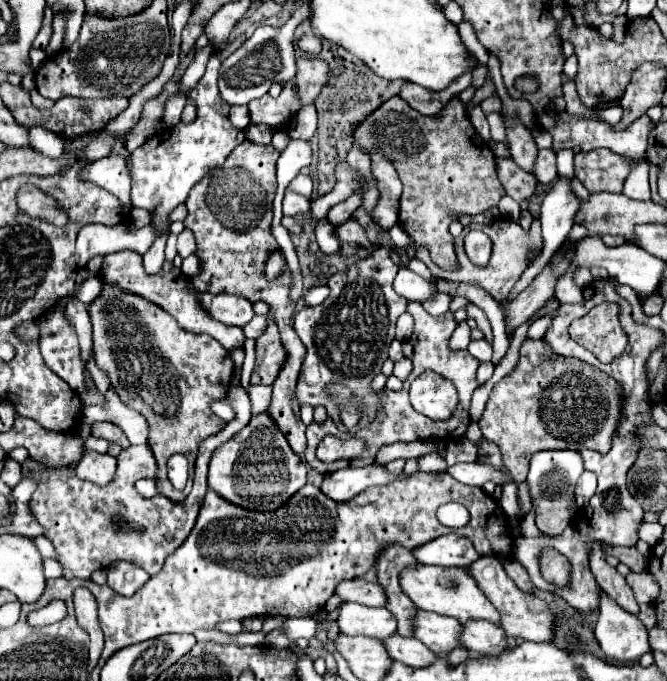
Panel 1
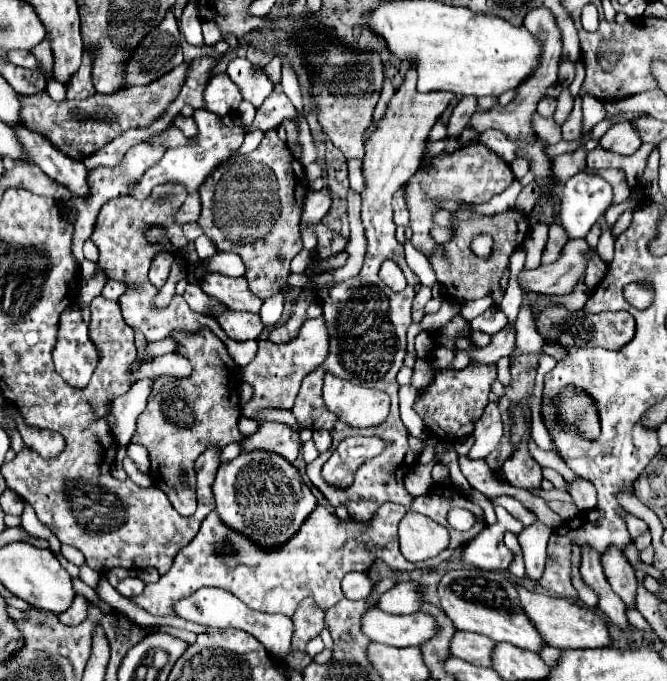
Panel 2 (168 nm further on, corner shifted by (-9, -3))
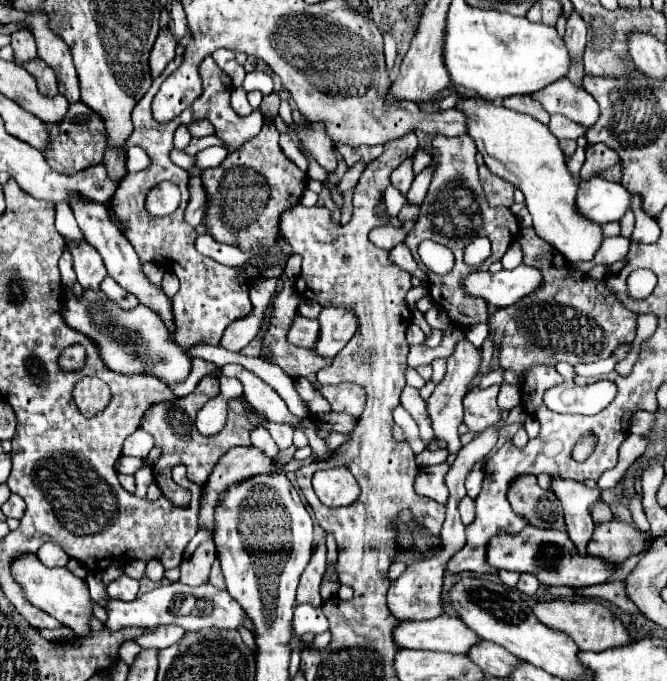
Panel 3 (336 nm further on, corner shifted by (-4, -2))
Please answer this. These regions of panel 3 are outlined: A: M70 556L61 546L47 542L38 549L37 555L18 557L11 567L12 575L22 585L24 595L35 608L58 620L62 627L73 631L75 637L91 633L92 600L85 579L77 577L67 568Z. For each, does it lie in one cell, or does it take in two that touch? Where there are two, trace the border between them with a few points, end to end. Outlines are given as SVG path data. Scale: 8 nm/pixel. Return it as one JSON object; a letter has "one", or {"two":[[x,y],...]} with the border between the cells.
{"A":{"two":[[37,555],[48,567],[66,567]]}}

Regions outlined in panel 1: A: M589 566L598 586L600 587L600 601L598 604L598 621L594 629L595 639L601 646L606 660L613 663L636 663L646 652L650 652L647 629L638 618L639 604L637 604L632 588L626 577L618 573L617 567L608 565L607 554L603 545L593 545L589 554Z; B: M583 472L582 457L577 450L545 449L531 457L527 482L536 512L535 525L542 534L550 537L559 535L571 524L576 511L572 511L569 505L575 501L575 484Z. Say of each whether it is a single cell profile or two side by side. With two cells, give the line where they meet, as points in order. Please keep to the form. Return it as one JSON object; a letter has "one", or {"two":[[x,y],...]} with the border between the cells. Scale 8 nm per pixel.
{"A":{"two":[[600,589],[623,609],[636,615]]},"B":"one"}

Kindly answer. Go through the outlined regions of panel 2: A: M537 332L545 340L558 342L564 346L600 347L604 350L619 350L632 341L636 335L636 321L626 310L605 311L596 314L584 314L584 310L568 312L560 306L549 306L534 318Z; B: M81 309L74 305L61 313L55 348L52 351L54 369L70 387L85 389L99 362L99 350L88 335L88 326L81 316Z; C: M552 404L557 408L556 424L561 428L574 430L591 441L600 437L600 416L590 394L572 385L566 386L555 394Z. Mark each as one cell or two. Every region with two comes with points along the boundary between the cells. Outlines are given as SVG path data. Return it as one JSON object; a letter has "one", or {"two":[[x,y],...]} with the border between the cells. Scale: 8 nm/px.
{"A":"one","B":"one","C":"one"}

